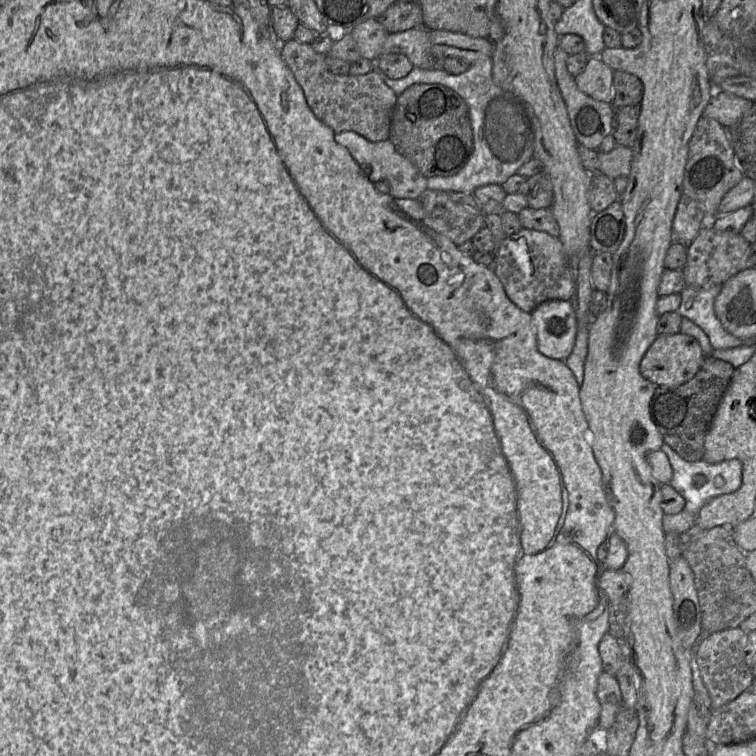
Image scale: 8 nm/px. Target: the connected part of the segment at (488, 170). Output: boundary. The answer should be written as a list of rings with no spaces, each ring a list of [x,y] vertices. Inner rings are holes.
[[[481,57],[472,63],[462,74],[453,75],[444,69],[425,70],[413,67],[410,73],[400,79],[391,79],[375,66],[373,71],[377,72],[385,84],[398,96],[405,89],[415,83],[432,83],[443,85],[456,92],[467,104],[473,131],[473,151],[466,165],[454,176],[431,176],[426,178],[428,188],[445,192],[464,192],[473,194],[478,187],[488,184],[502,185],[511,176],[517,174],[518,169],[533,159],[536,138],[536,117],[530,116],[523,103],[512,93],[502,89],[495,84],[492,77],[492,58]]]

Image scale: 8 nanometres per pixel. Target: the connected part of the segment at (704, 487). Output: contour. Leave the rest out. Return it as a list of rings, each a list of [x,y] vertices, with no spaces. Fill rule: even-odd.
[[[665,443],[662,444],[661,451],[667,455],[673,470],[673,477],[669,484],[685,499],[685,509],[696,517],[708,501],[723,494],[733,493],[741,486],[742,465],[737,460],[727,460],[716,464],[708,463],[704,459],[688,462]]]

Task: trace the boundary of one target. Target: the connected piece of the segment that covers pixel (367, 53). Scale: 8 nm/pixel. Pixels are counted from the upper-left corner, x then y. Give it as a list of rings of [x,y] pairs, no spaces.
[[[368,19],[350,33],[362,58],[375,63],[383,54],[383,45],[389,34],[377,19]]]

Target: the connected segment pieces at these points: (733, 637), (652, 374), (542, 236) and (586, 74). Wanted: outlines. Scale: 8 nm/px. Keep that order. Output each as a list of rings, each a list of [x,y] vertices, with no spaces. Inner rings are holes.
[[[732,627],[710,633],[698,643],[695,657],[702,681],[711,699],[711,710],[733,701],[752,683],[754,677],[746,664],[746,642],[746,632],[739,627]]]
[[[682,333],[659,334],[640,362],[641,375],[657,386],[677,387],[691,380],[704,360],[701,346],[692,336]]]
[[[522,228],[507,236],[498,245],[494,260],[494,272],[501,280],[508,298],[529,314],[549,300],[571,301],[576,291],[579,259],[570,259],[561,241],[546,232]]]
[[[589,57],[584,70],[574,80],[584,94],[595,100],[612,104],[613,72],[600,57]]]

